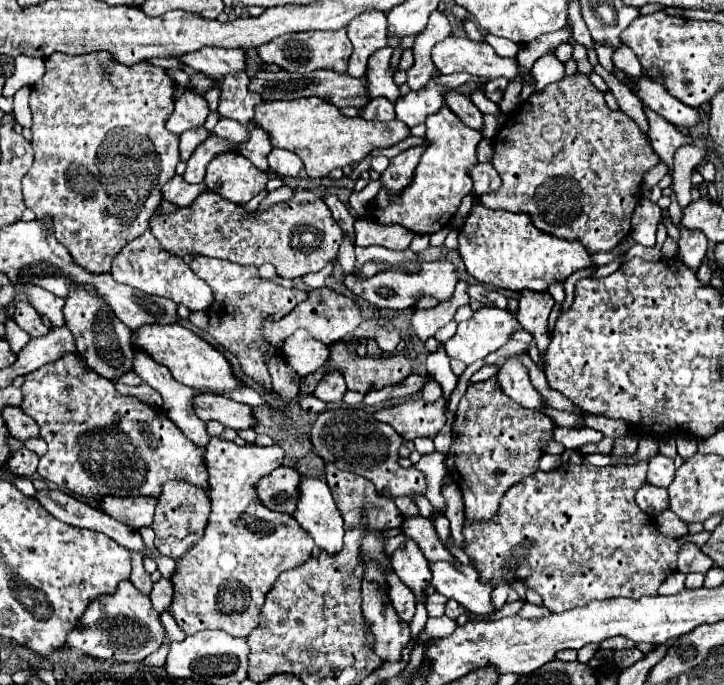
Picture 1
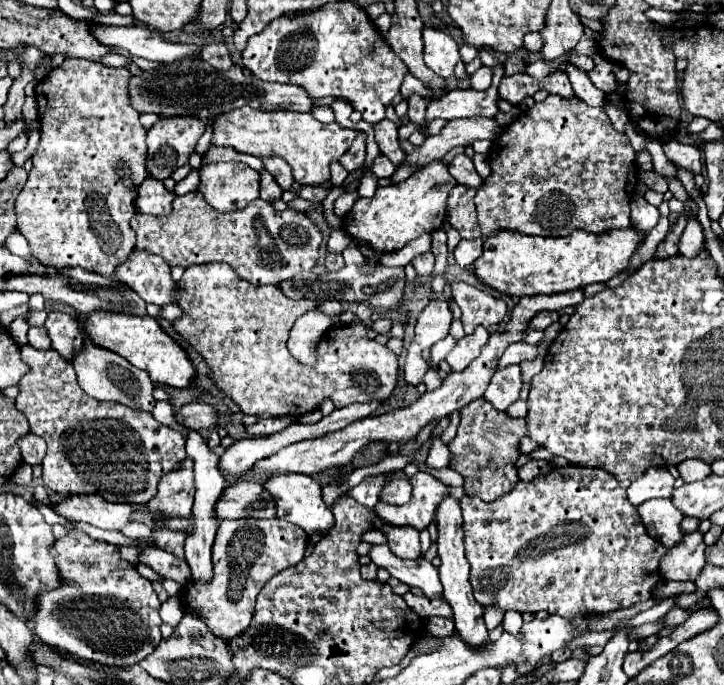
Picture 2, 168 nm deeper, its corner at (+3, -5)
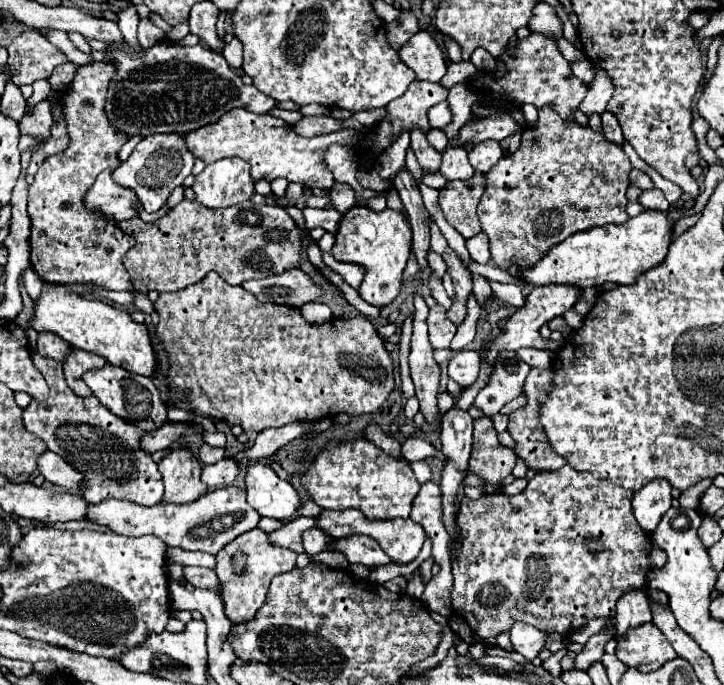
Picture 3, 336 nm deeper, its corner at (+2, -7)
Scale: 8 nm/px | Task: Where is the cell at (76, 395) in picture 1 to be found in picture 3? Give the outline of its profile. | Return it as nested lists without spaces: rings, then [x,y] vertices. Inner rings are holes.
[[[35,353],[33,363],[43,373],[51,393],[45,403],[31,401],[23,411],[25,429],[43,439],[49,451],[65,457],[71,465],[77,465],[85,477],[89,477],[89,489],[83,489],[85,501],[97,503],[103,499],[127,499],[137,505],[157,505],[163,497],[163,481],[151,455],[141,453],[141,447],[137,445],[145,433],[133,429],[129,421],[121,421],[117,415],[109,413],[109,409],[105,409],[95,397],[77,397],[69,389],[59,361]]]

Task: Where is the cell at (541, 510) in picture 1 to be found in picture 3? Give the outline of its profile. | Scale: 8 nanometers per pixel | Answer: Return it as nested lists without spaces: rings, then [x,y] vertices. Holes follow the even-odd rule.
[[[565,465],[559,471],[541,471],[537,473],[521,491],[519,495],[507,497],[507,495],[487,495],[481,499],[459,499],[459,513],[457,513],[457,529],[459,529],[459,549],[451,555],[451,573],[453,573],[453,589],[451,589],[451,607],[457,611],[473,633],[477,633],[481,639],[495,639],[499,633],[505,633],[511,629],[513,623],[523,621],[533,627],[537,627],[541,633],[559,633],[563,637],[575,633],[577,629],[585,627],[591,619],[599,617],[615,617],[615,603],[621,597],[621,593],[629,587],[641,589],[645,587],[645,577],[651,569],[649,565],[649,551],[651,551],[651,539],[645,537],[645,531],[639,529],[633,511],[631,511],[631,497],[629,489],[623,489],[621,485],[615,485],[607,479],[597,479],[591,473],[575,471],[571,465]]]

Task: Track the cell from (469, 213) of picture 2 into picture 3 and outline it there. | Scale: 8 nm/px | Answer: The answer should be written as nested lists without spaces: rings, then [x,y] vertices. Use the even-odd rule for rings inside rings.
[[[477,173],[467,181],[449,181],[439,193],[439,205],[445,219],[465,239],[475,237],[481,231],[477,217],[477,203],[485,189],[485,175]]]

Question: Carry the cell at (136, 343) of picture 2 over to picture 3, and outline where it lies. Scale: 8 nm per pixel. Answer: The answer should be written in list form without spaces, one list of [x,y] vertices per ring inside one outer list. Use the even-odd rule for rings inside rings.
[[[49,285],[41,289],[41,297],[33,301],[33,321],[29,327],[37,333],[49,331],[59,335],[75,349],[91,351],[105,357],[111,365],[119,365],[139,375],[153,375],[155,371],[155,353],[149,343],[149,333],[143,323],[133,323],[127,311],[105,305],[95,299],[83,299],[81,295],[71,293],[65,285]]]

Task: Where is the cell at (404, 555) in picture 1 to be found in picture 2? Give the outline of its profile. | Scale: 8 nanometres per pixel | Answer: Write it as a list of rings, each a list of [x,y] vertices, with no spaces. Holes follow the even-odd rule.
[[[380,523],[380,527],[376,527],[376,529],[386,533],[388,547],[396,557],[400,557],[400,559],[420,557],[420,539],[418,539],[416,529],[396,527],[396,525],[390,525],[390,523]]]

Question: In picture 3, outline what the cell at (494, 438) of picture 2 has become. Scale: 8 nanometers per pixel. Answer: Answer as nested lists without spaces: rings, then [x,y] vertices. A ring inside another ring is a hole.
[[[489,417],[475,419],[473,431],[473,451],[469,459],[469,471],[487,481],[487,491],[493,493],[499,489],[499,483],[511,475],[517,455],[513,449],[503,447],[497,441],[497,431]]]

